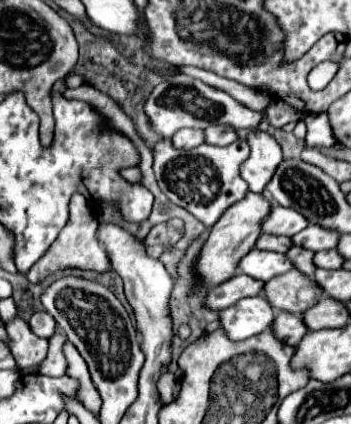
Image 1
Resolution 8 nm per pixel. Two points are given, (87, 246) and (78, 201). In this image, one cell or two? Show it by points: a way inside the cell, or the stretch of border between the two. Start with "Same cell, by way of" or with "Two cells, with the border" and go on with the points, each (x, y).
Same cell, by way of (84, 224)

